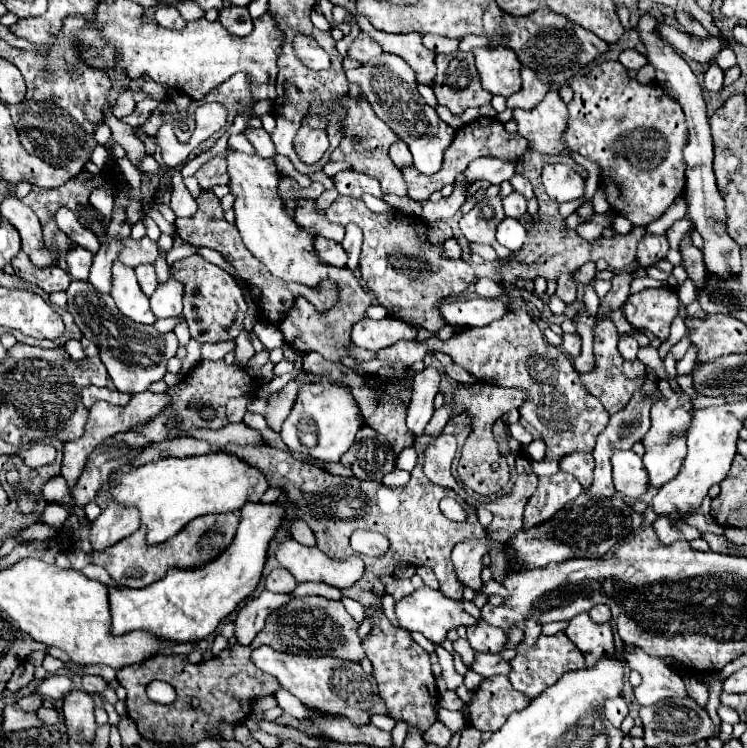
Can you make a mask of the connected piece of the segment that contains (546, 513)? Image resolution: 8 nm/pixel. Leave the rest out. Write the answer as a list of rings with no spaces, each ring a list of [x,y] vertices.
[[[555,473],[551,477],[539,477],[537,491],[527,501],[523,529],[537,527],[551,519],[563,505],[579,495],[579,483],[569,473]]]

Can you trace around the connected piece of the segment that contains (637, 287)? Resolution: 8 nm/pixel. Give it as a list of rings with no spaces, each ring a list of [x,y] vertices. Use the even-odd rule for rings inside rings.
[[[648,276],[635,279],[632,281],[630,285],[630,294],[637,293],[647,286],[652,286],[653,288],[659,288],[662,286],[662,283]]]

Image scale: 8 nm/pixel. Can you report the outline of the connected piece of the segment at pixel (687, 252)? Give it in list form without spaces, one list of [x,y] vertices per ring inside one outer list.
[[[691,231],[685,233],[685,237],[681,239],[681,245],[679,245],[679,253],[683,257],[681,265],[685,267],[687,271],[687,277],[693,281],[695,285],[695,291],[703,291],[705,287],[705,263],[703,263],[703,253],[691,243]]]

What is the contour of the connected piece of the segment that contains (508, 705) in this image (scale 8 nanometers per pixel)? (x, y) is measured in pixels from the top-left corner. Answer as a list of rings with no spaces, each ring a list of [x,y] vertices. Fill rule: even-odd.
[[[505,675],[487,677],[465,705],[467,725],[477,731],[497,731],[513,711],[527,707],[531,699],[521,695]]]

